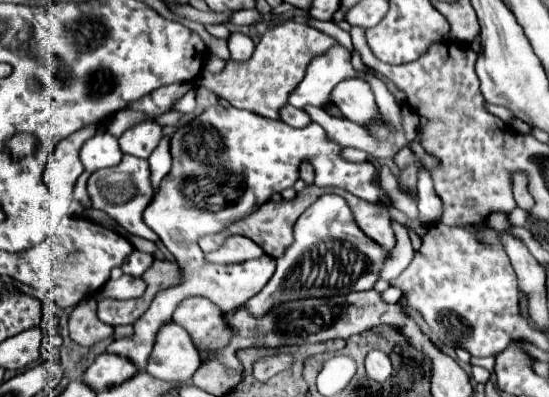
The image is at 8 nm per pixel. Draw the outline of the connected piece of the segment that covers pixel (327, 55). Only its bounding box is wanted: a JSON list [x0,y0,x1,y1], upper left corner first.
[289,43,357,107]

